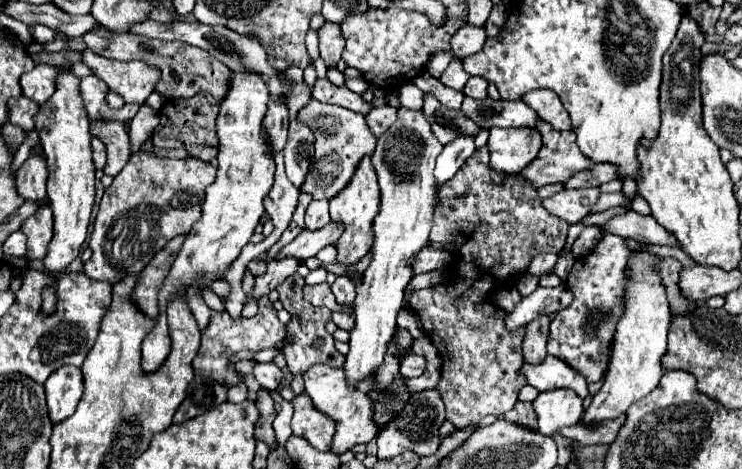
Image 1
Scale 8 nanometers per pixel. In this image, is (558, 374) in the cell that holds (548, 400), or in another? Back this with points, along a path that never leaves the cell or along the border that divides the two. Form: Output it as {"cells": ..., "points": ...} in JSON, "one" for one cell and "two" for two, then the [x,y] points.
{"cells":"two","points":[[542,392],[552,391],[553,389],[572,389],[573,391],[575,391],[577,395],[579,395],[579,397],[582,397],[584,399]]}

